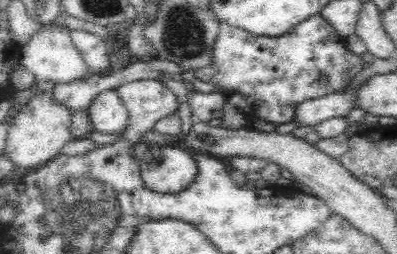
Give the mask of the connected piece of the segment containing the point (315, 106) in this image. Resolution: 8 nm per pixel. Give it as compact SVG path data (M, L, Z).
M349 89L345 92L333 92L323 97L307 99L299 102L295 111L294 119L296 127L308 127L311 129L321 121L326 121L335 117L343 117L356 109L353 104L355 92Z

